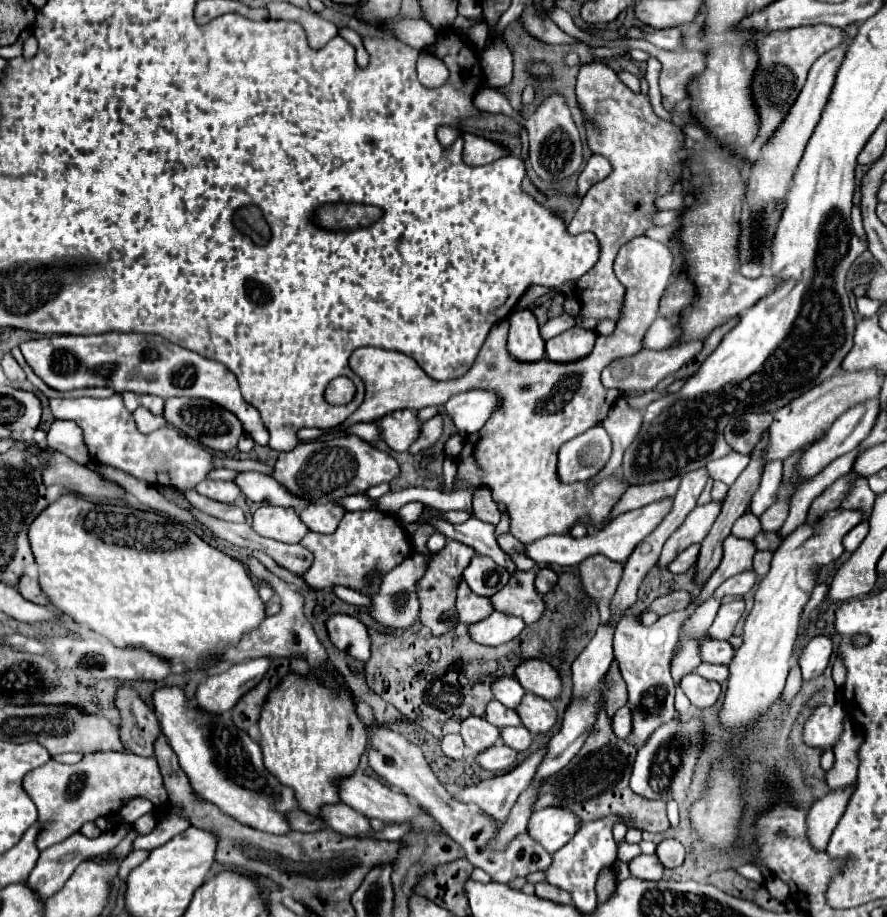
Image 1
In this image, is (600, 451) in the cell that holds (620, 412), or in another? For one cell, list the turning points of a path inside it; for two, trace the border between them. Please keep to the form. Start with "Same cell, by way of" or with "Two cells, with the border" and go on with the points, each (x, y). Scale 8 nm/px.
Two cells, with the border (589, 482), (608, 463), (608, 460), (610, 459), (612, 453), (612, 441), (610, 435), (608, 434), (608, 432), (606, 432), (606, 429), (601, 424)

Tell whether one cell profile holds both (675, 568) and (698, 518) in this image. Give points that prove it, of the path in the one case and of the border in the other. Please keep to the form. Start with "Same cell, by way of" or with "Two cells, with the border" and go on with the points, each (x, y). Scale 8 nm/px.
Two cells, with the border (667, 569), (668, 564), (673, 562), (674, 558), (682, 550), (686, 550), (692, 544), (701, 543)

